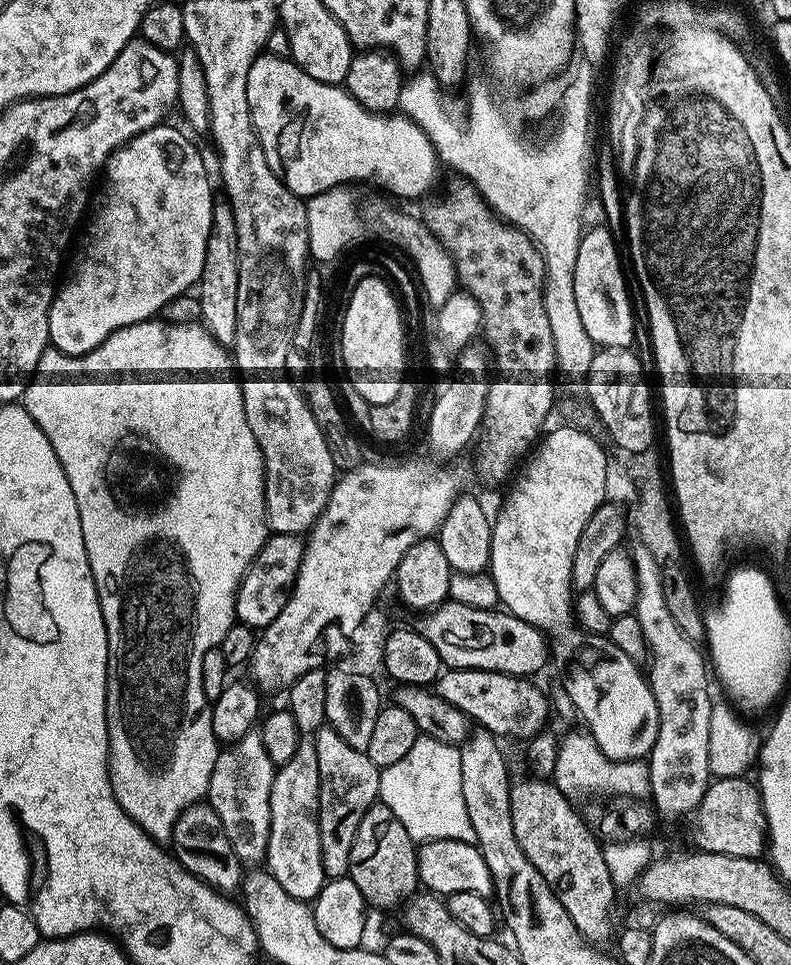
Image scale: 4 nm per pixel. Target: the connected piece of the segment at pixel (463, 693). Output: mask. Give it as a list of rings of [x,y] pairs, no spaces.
[[[448,668],[441,671],[434,690],[450,706],[458,706],[468,715],[469,721],[485,728],[497,738],[513,736],[516,740],[528,742],[533,736],[545,731],[544,724],[550,718],[550,701],[540,684],[531,679],[511,676],[505,672],[487,672],[469,668]]]

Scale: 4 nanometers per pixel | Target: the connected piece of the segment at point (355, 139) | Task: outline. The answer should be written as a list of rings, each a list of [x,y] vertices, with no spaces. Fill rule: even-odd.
[[[260,54],[250,66],[246,97],[257,140],[266,154],[270,170],[274,170],[276,177],[298,197],[317,196],[331,188],[352,186],[355,180],[365,180],[368,184],[385,188],[392,196],[416,200],[436,184],[436,175],[442,169],[436,148],[409,116],[367,112],[347,88],[310,78],[310,74],[290,58]]]

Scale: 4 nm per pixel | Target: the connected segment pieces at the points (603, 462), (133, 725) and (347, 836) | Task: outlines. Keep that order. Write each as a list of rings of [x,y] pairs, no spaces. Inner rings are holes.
[[[561,426],[553,432],[547,433],[539,441],[538,447],[527,457],[523,465],[524,473],[520,477],[515,477],[516,485],[512,488],[512,493],[504,500],[504,505],[500,508],[500,513],[494,516],[492,525],[492,558],[490,561],[490,575],[494,586],[500,595],[499,603],[503,605],[512,615],[518,617],[522,622],[530,622],[539,632],[543,632],[550,641],[550,656],[562,671],[568,672],[568,676],[563,677],[569,697],[573,699],[576,707],[577,717],[583,722],[583,727],[587,729],[594,738],[594,742],[606,754],[606,758],[611,760],[644,760],[648,753],[652,751],[654,742],[658,738],[658,706],[654,702],[652,687],[648,685],[645,673],[641,665],[635,660],[616,648],[614,642],[607,635],[586,632],[576,622],[574,615],[574,589],[572,587],[572,571],[574,570],[574,550],[578,550],[578,538],[582,538],[582,530],[586,530],[586,522],[590,522],[593,514],[600,509],[601,504],[605,503],[606,496],[604,491],[608,488],[608,456],[604,453],[605,445],[601,441],[591,437],[590,434],[575,426]]]
[[[153,318],[143,320],[137,324],[126,326],[110,338],[106,338],[97,348],[90,350],[84,356],[67,356],[64,352],[59,352],[56,348],[48,347],[42,354],[42,358],[36,367],[37,373],[28,381],[28,389],[24,391],[22,397],[22,406],[38,422],[42,434],[54,446],[54,454],[58,454],[58,462],[70,482],[70,490],[74,490],[74,502],[78,502],[78,518],[82,522],[82,538],[86,542],[86,554],[90,562],[92,577],[96,583],[96,593],[98,602],[102,610],[102,618],[106,626],[106,638],[108,639],[108,689],[106,690],[106,722],[108,723],[108,777],[110,786],[114,790],[114,798],[118,798],[118,806],[126,810],[126,814],[136,825],[138,825],[146,835],[151,836],[157,842],[171,841],[174,822],[192,804],[199,804],[207,797],[208,787],[210,786],[210,774],[214,774],[214,762],[221,756],[222,748],[218,743],[214,730],[212,729],[212,709],[210,707],[210,696],[204,693],[204,655],[208,651],[219,649],[222,638],[226,638],[226,630],[237,623],[236,604],[238,608],[238,593],[242,588],[242,581],[248,572],[252,560],[260,552],[261,546],[270,535],[268,519],[266,518],[266,506],[264,505],[264,455],[254,438],[254,430],[250,430],[250,422],[246,422],[246,410],[244,409],[244,389],[239,379],[232,380],[233,369],[230,367],[230,356],[226,353],[225,345],[218,344],[216,339],[209,334],[208,329],[196,324],[167,324],[164,318]]]
[[[330,726],[316,731],[318,770],[320,771],[320,841],[322,842],[322,866],[328,878],[347,877],[350,866],[350,846],[354,846],[354,834],[362,826],[362,818],[380,795],[381,769],[370,762],[367,751],[359,752]]]

